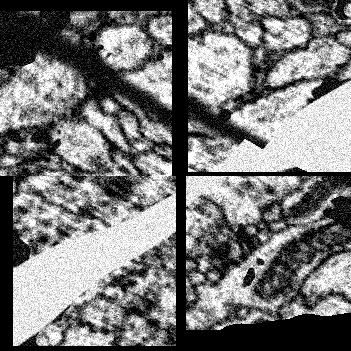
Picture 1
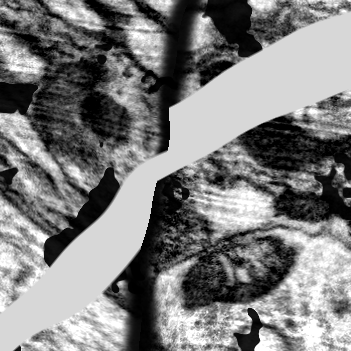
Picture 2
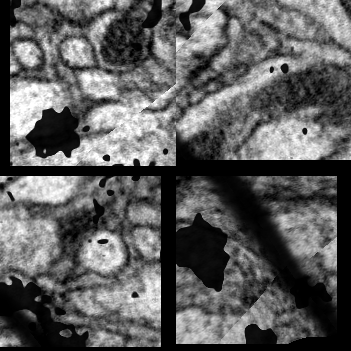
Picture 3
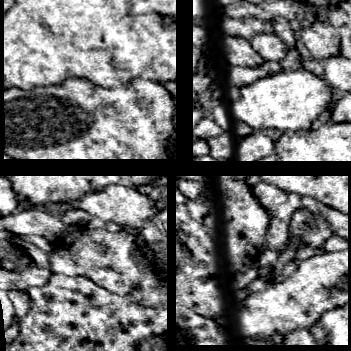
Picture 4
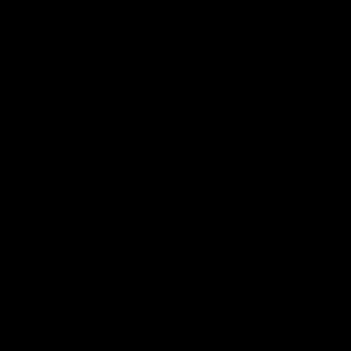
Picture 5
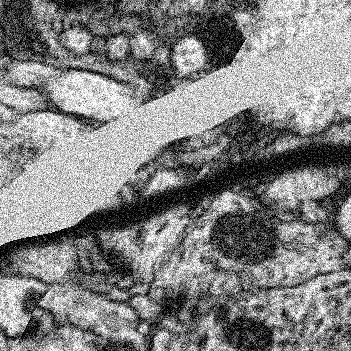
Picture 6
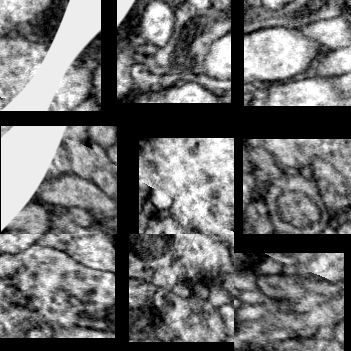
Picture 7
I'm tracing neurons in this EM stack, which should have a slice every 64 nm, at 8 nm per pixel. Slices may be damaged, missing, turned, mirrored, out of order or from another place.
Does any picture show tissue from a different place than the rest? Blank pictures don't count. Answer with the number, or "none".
2

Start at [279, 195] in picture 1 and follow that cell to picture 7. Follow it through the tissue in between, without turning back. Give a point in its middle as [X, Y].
[204, 177]

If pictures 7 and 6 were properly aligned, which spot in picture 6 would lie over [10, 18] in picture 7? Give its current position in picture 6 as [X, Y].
[289, 114]

